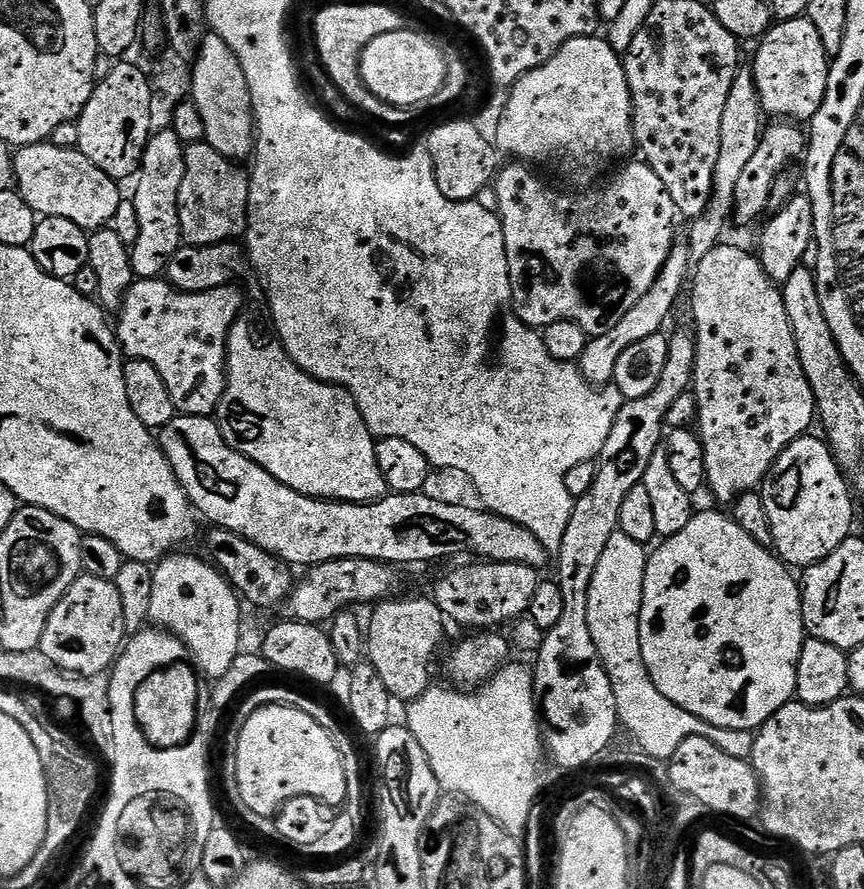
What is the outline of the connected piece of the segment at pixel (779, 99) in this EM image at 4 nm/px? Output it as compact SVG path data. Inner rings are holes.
M807 18L799 20L782 20L773 23L772 28L759 41L760 49L756 52L756 68L754 75L756 85L759 88L760 104L765 113L772 118L783 118L788 122L808 122L818 114L822 102L826 98L826 86L828 85L828 69L830 57L826 46L822 46L822 38L814 22Z

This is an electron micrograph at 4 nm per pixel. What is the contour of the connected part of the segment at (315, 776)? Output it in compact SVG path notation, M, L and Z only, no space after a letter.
M268 708L268 712L260 712L260 716L252 716L252 720L248 720L248 728L244 728L244 740L240 740L240 761L234 765L234 777L236 780L235 791L240 794L242 802L250 810L254 810L256 814L271 818L276 816L284 804L294 798L306 798L309 796L320 801L321 804L328 804L335 809L339 809L348 799L346 774L342 771L342 761L333 740L328 737L326 730L322 730L322 726L318 726L318 722L314 722L314 718L310 718L307 715L300 716L300 710L288 712L288 708Z

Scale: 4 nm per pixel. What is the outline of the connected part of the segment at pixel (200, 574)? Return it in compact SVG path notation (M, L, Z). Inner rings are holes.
M173 554L164 557L153 567L154 591L150 593L149 621L157 629L171 632L182 641L192 655L192 662L209 681L215 682L230 670L234 658L242 651L240 645L240 604L241 597L235 588L231 587L219 568L213 566L207 559L199 560L196 556L180 556Z

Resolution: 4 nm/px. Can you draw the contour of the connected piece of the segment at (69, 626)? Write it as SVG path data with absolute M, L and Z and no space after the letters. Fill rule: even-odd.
M81 574L54 606L38 650L64 672L96 678L107 673L116 663L125 643L122 597L115 583Z

